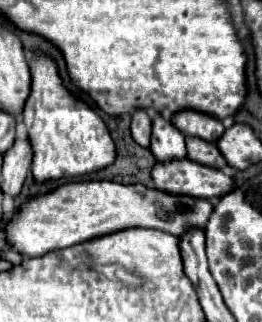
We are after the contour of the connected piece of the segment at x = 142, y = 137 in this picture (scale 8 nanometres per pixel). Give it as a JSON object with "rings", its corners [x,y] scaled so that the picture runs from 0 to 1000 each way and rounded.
{"rings":[[[511,348],[511,360],[504,360],[504,385],[496,385],[496,404],[504,404],[504,429],[511,429],[534,453],[565,460],[565,447],[573,447],[580,373],[565,366],[557,348]]]}

